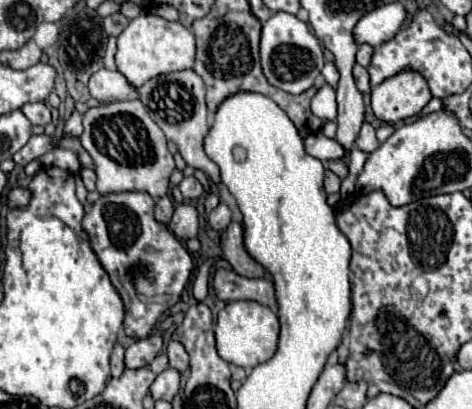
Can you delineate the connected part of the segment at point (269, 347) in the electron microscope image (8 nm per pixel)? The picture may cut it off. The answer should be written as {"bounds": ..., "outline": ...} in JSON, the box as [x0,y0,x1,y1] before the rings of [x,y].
{"bounds":[214,301,280,369],"outline":[[[232,301],[226,303],[226,307],[218,313],[214,333],[216,333],[218,355],[228,363],[248,369],[268,361],[276,353],[280,325],[278,317],[268,307],[256,301]]]}

